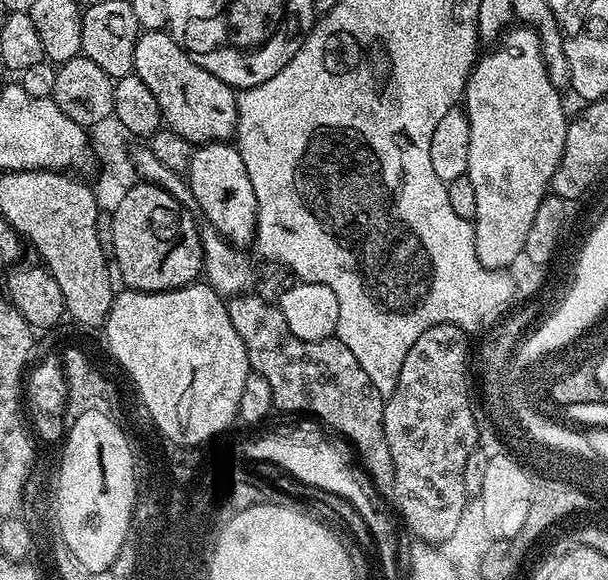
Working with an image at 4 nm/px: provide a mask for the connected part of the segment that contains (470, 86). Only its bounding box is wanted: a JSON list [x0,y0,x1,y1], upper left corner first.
[465,27,569,270]

